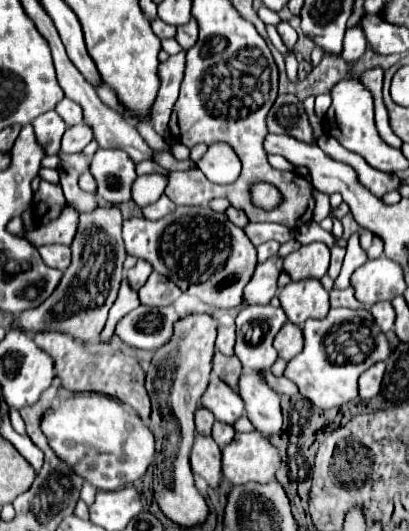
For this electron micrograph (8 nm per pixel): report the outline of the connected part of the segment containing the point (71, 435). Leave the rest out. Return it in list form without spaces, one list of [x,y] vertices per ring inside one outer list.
[[[79,394],[77,398],[69,398],[61,406],[49,408],[41,416],[39,426],[41,432],[47,436],[49,446],[55,450],[57,458],[61,458],[61,462],[65,462],[75,474],[81,474],[81,478],[97,490],[117,490],[133,484],[145,474],[147,466],[153,462],[155,438],[151,436],[151,430],[143,424],[137,412],[105,394]]]

